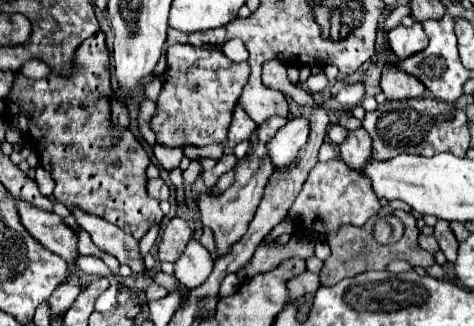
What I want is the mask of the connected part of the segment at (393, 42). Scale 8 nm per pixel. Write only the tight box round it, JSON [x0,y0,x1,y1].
[390,22,428,58]

